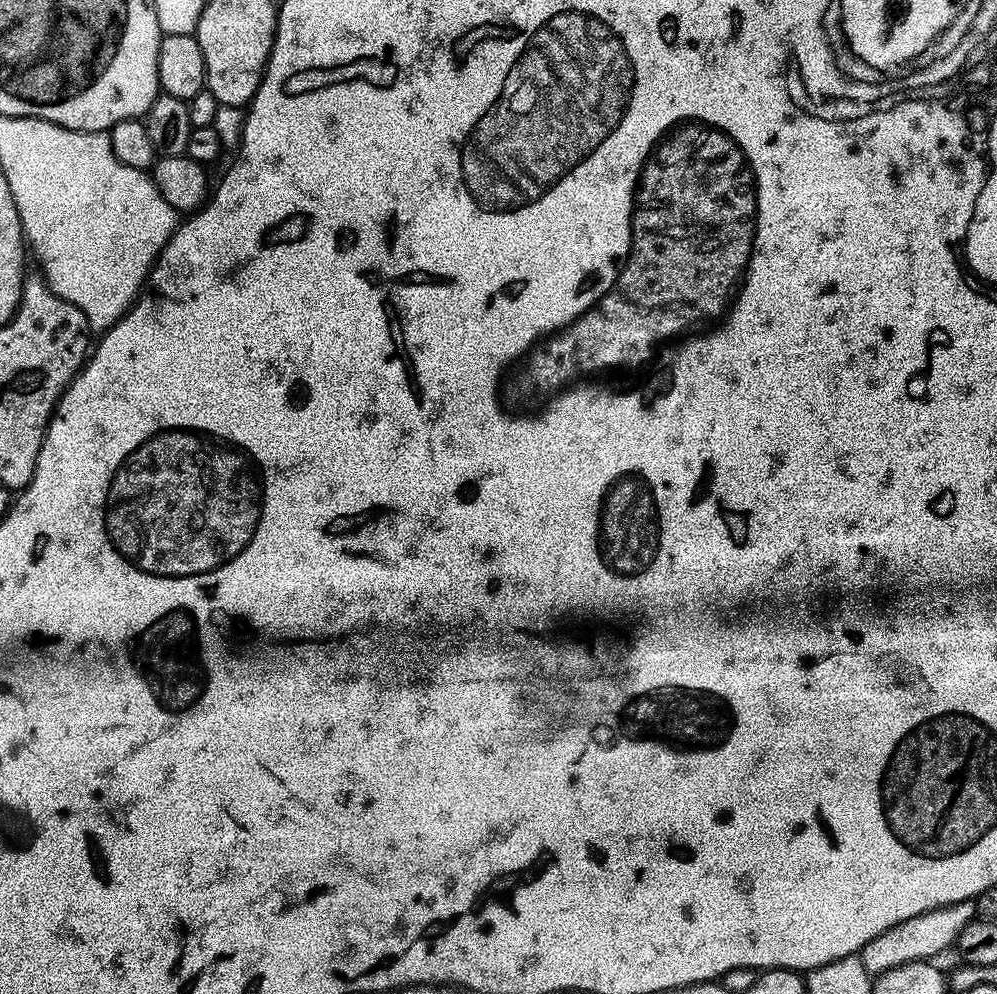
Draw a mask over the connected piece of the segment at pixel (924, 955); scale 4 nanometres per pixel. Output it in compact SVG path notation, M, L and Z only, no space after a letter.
M967 903L953 904L945 908L936 908L932 912L924 912L921 916L910 918L898 926L883 932L874 938L858 955L868 973L879 974L906 962L915 960L932 960L939 952L950 949L956 943L956 935L974 919L974 912Z

